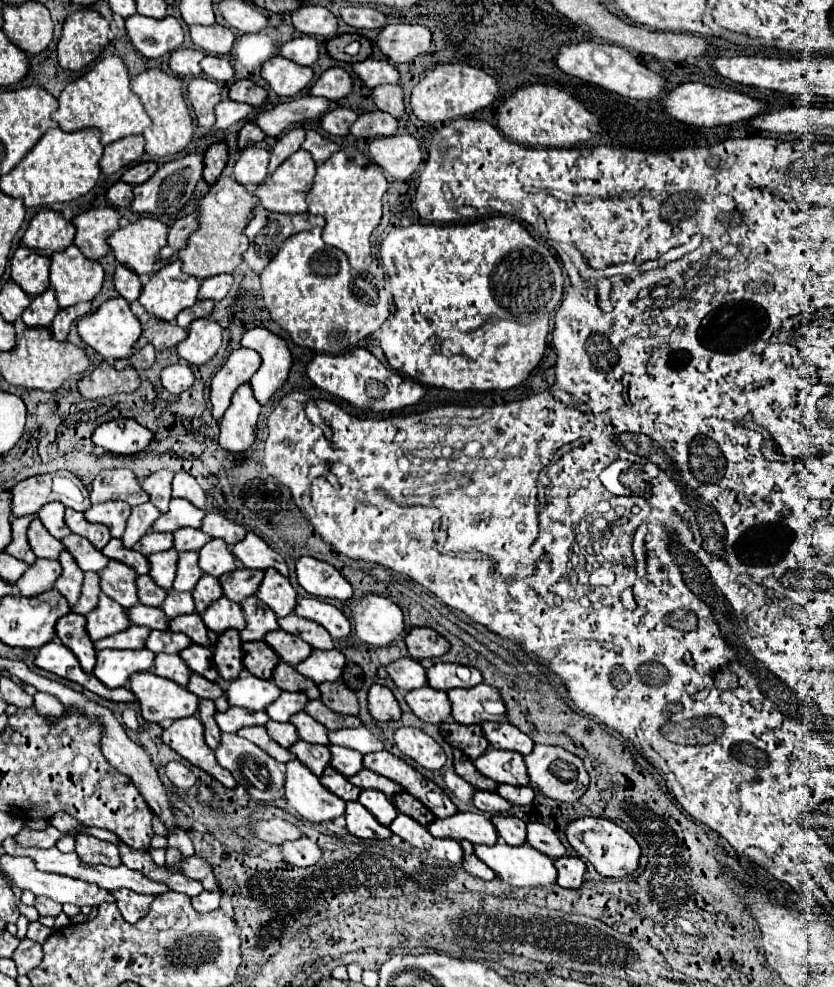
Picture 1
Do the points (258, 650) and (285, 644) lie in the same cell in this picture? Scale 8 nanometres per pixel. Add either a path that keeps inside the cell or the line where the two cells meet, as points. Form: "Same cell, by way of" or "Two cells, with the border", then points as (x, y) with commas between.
Two cells, with the border (263, 640), (265, 641), (265, 643), (267, 643), (267, 645), (270, 645), (275, 650), (275, 653), (277, 653), (277, 655), (280, 657), (280, 660)

